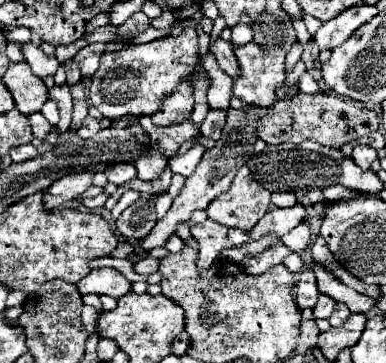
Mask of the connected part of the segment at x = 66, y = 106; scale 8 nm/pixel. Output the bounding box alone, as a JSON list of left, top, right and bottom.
[50,84,72,132]

